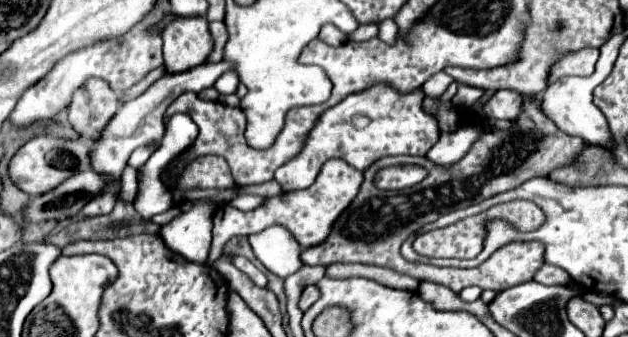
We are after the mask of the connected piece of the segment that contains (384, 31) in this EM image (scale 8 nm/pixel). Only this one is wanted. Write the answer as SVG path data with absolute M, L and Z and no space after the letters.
M385 19L383 23L377 23L379 27L379 39L393 45L395 43L395 35L397 35L397 25L393 19Z

